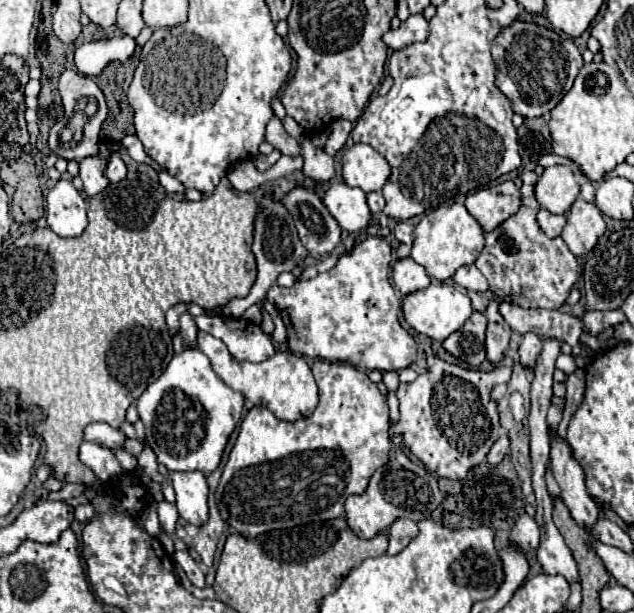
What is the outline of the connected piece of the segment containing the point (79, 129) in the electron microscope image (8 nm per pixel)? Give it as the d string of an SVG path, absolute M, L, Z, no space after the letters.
M65 69L59 79L59 95L63 99L63 109L65 109L65 129L63 133L49 133L49 149L57 157L65 157L67 161L71 159L81 161L85 157L95 155L99 151L101 127L109 117L103 91L91 77L85 77L73 69Z

